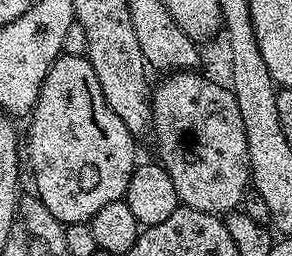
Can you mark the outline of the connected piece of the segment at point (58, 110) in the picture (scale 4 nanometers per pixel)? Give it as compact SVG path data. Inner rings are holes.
M63 53L61 58L57 58L52 64L52 68L48 72L48 76L44 80L44 84L40 88L40 96L38 103L35 104L32 113L29 115L30 131L24 134L24 154L30 157L30 170L34 173L33 189L38 195L38 199L44 204L44 208L48 208L48 212L52 212L52 216L56 216L56 220L63 224L72 222L89 223L92 216L96 216L96 212L100 212L100 208L104 208L104 204L112 204L112 200L123 200L126 196L128 188L128 180L132 176L136 159L134 159L134 142L135 135L128 132L128 128L124 128L124 120L120 120L120 116L116 116L116 112L112 112L112 108L108 108L108 104L104 100L104 92L100 92L100 80L96 80L96 72L92 68L90 59L80 54Z

